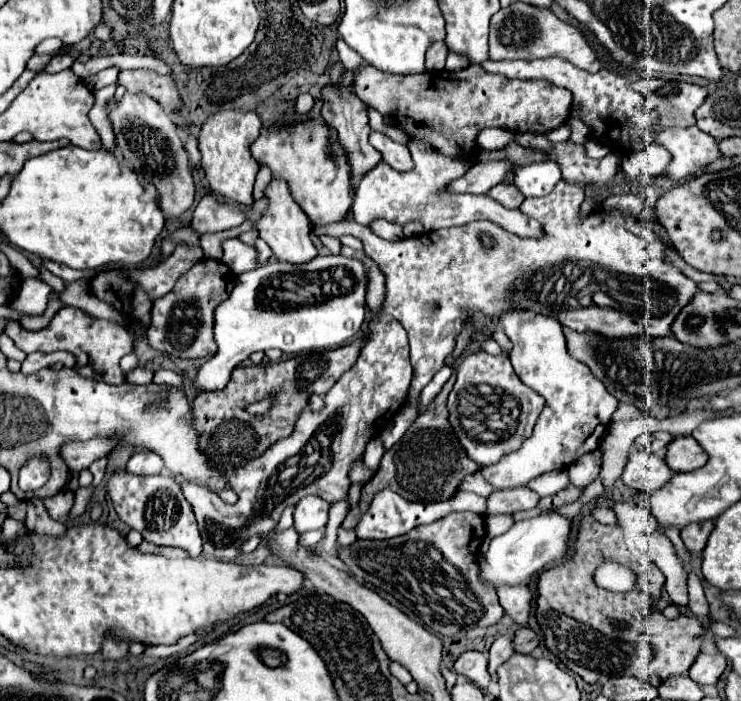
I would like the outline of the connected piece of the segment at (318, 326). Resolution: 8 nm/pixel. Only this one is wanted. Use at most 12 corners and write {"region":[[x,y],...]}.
{"region":[[342,255],[242,273],[216,309],[196,391],[254,351],[306,355],[364,323],[364,265]]}

